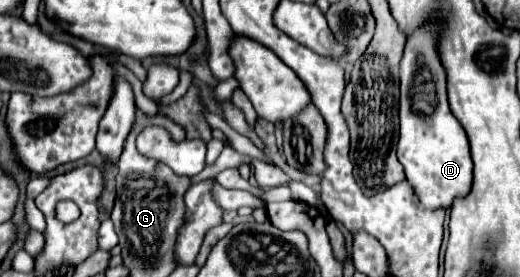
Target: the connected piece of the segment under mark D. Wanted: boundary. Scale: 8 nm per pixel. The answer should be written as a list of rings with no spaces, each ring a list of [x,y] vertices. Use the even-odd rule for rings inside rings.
[[[415,32],[415,36],[407,38],[401,60],[399,104],[401,136],[397,158],[403,164],[405,178],[425,210],[449,210],[455,198],[465,198],[471,192],[473,162],[467,136],[447,104],[445,72],[435,56],[435,42],[425,32]]]

